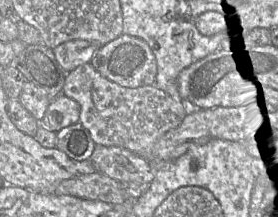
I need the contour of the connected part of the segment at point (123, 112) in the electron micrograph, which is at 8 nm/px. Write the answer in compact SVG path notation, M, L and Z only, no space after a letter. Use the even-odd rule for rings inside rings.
M90 63L83 64L67 73L63 94L80 105L79 123L89 132L96 145L122 147L148 162L164 161L154 159L153 147L168 131L177 128L188 114L182 101L175 101L156 86L146 85L137 88L120 86L103 77Z

